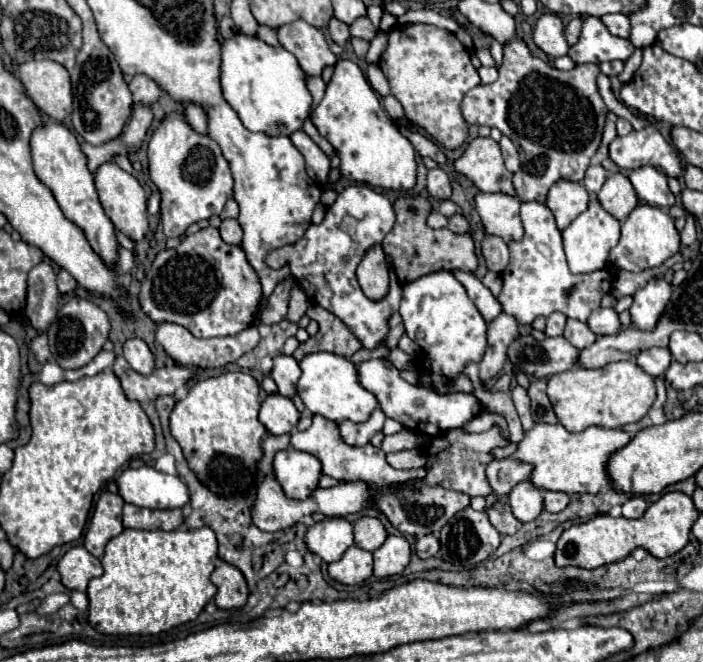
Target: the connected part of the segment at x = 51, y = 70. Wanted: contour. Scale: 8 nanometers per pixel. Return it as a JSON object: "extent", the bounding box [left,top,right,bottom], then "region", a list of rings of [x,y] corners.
{"extent":[18,61,72,121],"region":[[[26,61],[18,77],[34,105],[56,121],[72,113],[72,89],[68,71],[56,61]]]}

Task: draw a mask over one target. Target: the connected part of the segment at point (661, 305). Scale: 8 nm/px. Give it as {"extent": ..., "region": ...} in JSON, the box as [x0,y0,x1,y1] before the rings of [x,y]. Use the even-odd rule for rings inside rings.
{"extent":[630,277,672,331],"region":[[[660,277],[650,279],[644,289],[634,293],[634,303],[630,307],[634,327],[642,331],[652,331],[658,325],[666,305],[672,297],[672,285]]]}

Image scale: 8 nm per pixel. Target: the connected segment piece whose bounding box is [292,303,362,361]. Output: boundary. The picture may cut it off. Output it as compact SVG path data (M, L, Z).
M312 303L306 315L310 319L314 319L320 329L306 345L302 345L294 351L292 357L296 357L296 361L304 359L308 353L318 353L318 351L328 351L334 355L352 357L356 351L362 349L362 343L352 333L352 329L346 323L342 323L336 315L332 315L330 311Z

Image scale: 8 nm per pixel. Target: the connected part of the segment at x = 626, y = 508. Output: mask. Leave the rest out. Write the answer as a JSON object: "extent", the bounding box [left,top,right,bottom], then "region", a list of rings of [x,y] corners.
{"extent":[622,495,646,519],"region":[[[634,495],[634,497],[630,497],[624,505],[622,505],[622,517],[626,517],[626,519],[636,519],[636,517],[642,517],[644,515],[644,511],[646,511],[646,501],[642,499],[642,497],[638,497],[638,495]]]}

